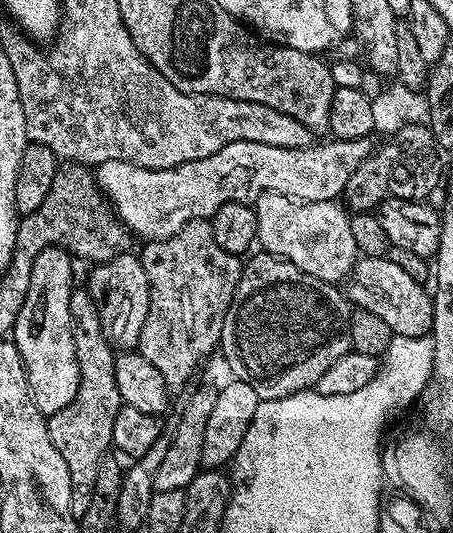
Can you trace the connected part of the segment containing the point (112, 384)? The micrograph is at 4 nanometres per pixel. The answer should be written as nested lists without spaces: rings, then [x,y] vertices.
[[[72,290],[69,309],[71,327],[75,330],[73,343],[79,365],[79,388],[74,401],[47,419],[47,428],[57,453],[65,457],[65,465],[69,469],[71,512],[81,517],[85,509],[89,509],[89,497],[93,481],[97,481],[99,463],[112,450],[113,421],[117,421],[121,400],[115,372],[116,352],[101,329],[101,317],[95,300],[86,290]]]

